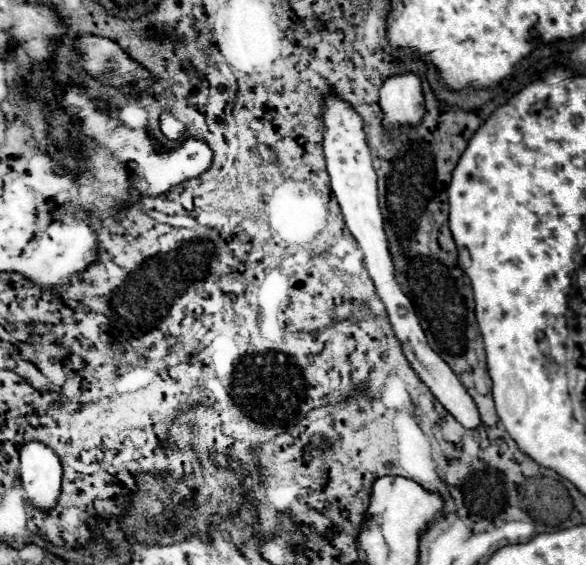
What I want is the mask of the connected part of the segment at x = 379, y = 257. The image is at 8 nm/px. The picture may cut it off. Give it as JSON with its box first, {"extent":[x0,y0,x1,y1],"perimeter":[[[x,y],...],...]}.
{"extent":[324,97,480,429],"perimeter":[[[326,97],[324,101],[324,155],[328,163],[328,173],[332,179],[332,191],[338,197],[338,203],[344,213],[344,221],[348,231],[354,235],[358,247],[364,253],[364,265],[368,269],[370,279],[376,285],[376,293],[380,301],[386,307],[390,325],[396,333],[396,339],[402,345],[406,361],[412,365],[412,369],[418,373],[418,377],[424,381],[424,385],[432,391],[432,395],[450,411],[458,423],[462,423],[468,429],[474,429],[480,425],[480,413],[460,383],[460,379],[454,375],[454,371],[440,359],[438,353],[434,353],[426,341],[426,335],[420,327],[420,321],[416,317],[416,311],[410,303],[410,299],[404,295],[400,283],[394,275],[394,263],[388,251],[388,239],[382,225],[382,213],[378,207],[378,191],[376,191],[376,173],[372,169],[372,157],[368,151],[366,135],[362,129],[362,119],[354,113],[354,109],[342,101],[340,97]]]}

